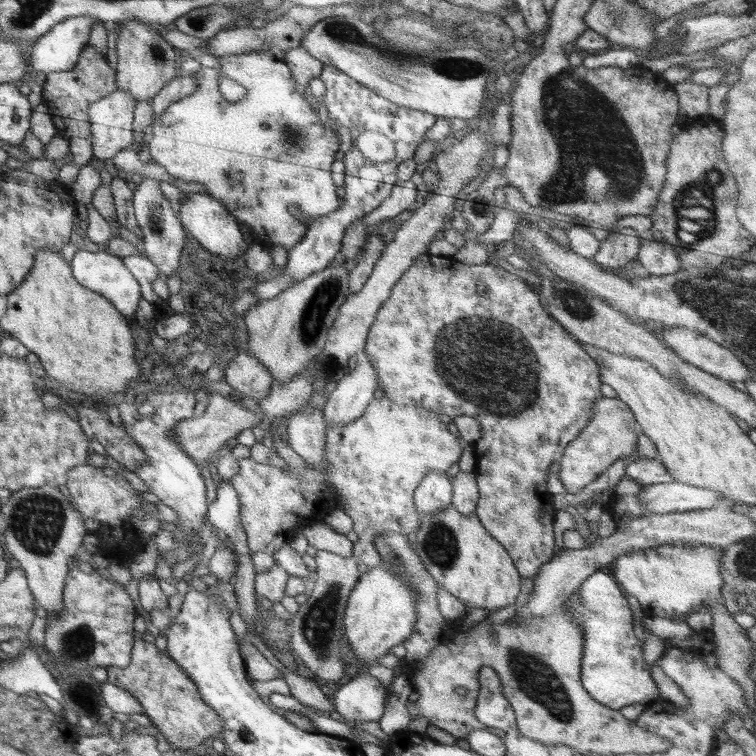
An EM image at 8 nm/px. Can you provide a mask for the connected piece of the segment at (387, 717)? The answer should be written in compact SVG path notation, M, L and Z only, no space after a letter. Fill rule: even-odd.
M403 673L394 678L391 689L388 691L388 705L383 716L378 720L381 729L392 736L402 730L407 730L411 718L407 709L408 696L414 688L410 677Z

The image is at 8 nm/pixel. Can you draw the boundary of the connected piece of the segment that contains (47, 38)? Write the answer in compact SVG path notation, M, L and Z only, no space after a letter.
M70 16L54 25L44 36L35 41L29 56L30 74L38 72L62 72L72 70L80 58L82 49L88 45L93 24L101 22L95 16Z

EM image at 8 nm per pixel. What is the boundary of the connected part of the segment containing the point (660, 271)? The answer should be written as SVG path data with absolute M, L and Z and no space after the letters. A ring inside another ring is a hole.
M648 240L639 248L636 261L648 270L650 275L664 276L680 270L677 254L665 240Z

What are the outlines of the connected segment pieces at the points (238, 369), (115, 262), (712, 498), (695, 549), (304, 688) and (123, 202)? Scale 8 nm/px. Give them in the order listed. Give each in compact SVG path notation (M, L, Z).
M238 350L238 355L232 357L224 371L226 382L234 393L262 400L269 395L273 385L272 375L268 369L250 355L248 351Z
M87 247L78 249L69 262L74 279L82 286L106 296L113 306L124 316L133 317L138 309L142 288L134 275L124 266L122 258L108 253L106 250L88 251Z
M678 481L648 485L639 492L643 510L654 514L710 509L722 498L714 490Z
M663 544L619 556L615 559L613 571L615 580L626 595L637 598L640 606L647 609L651 616L674 619L681 614L692 615L703 605L704 599L723 604L722 557L712 544Z
M292 670L284 671L283 676L290 689L290 695L296 700L327 714L335 710L335 706L328 701L313 679L302 677Z
M123 175L113 178L109 187L112 191L112 200L115 204L118 224L125 226L126 230L130 230L130 232L142 237L143 234L136 222L137 218L133 207L133 190L125 183Z

